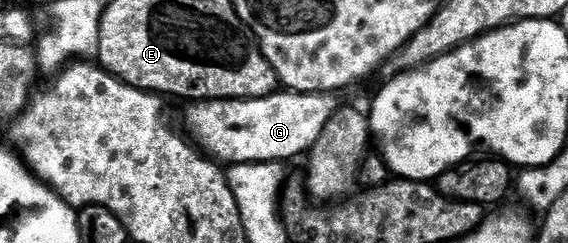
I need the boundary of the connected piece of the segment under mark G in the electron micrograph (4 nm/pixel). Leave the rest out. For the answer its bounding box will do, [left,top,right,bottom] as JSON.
[186,91,336,165]

